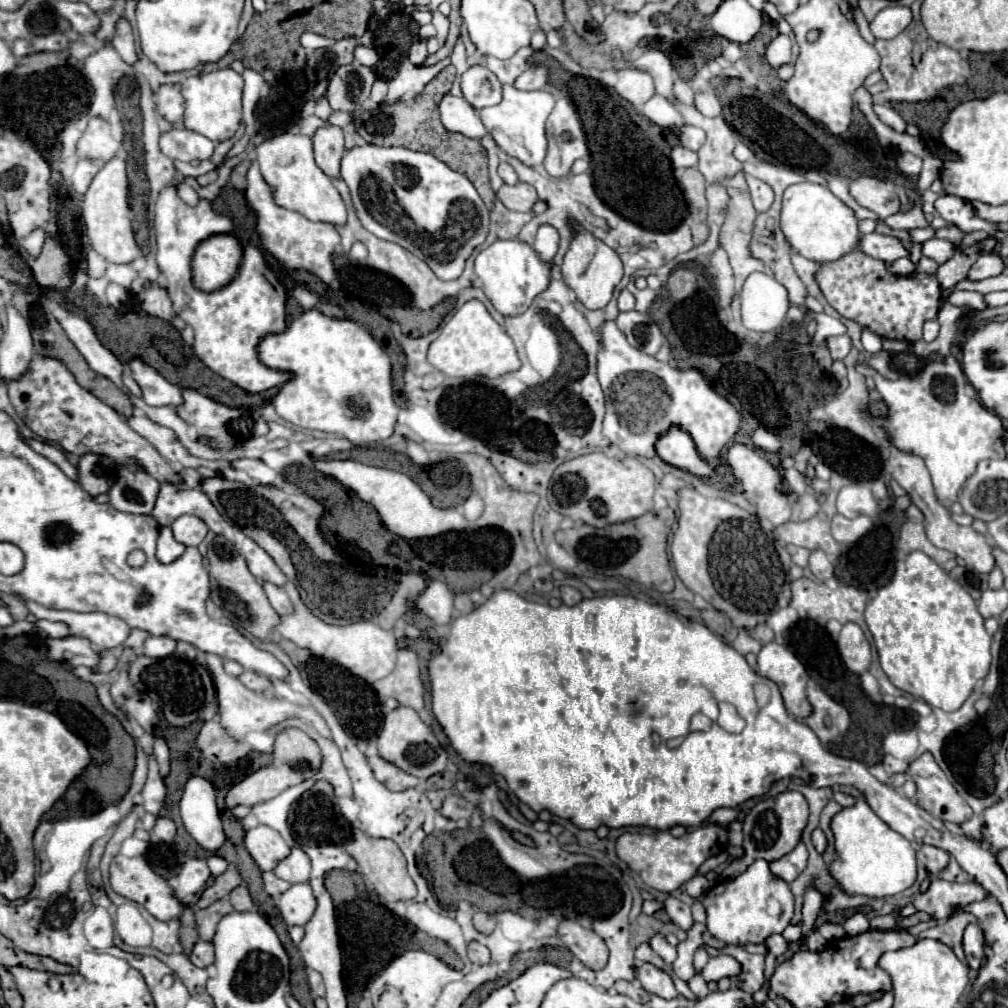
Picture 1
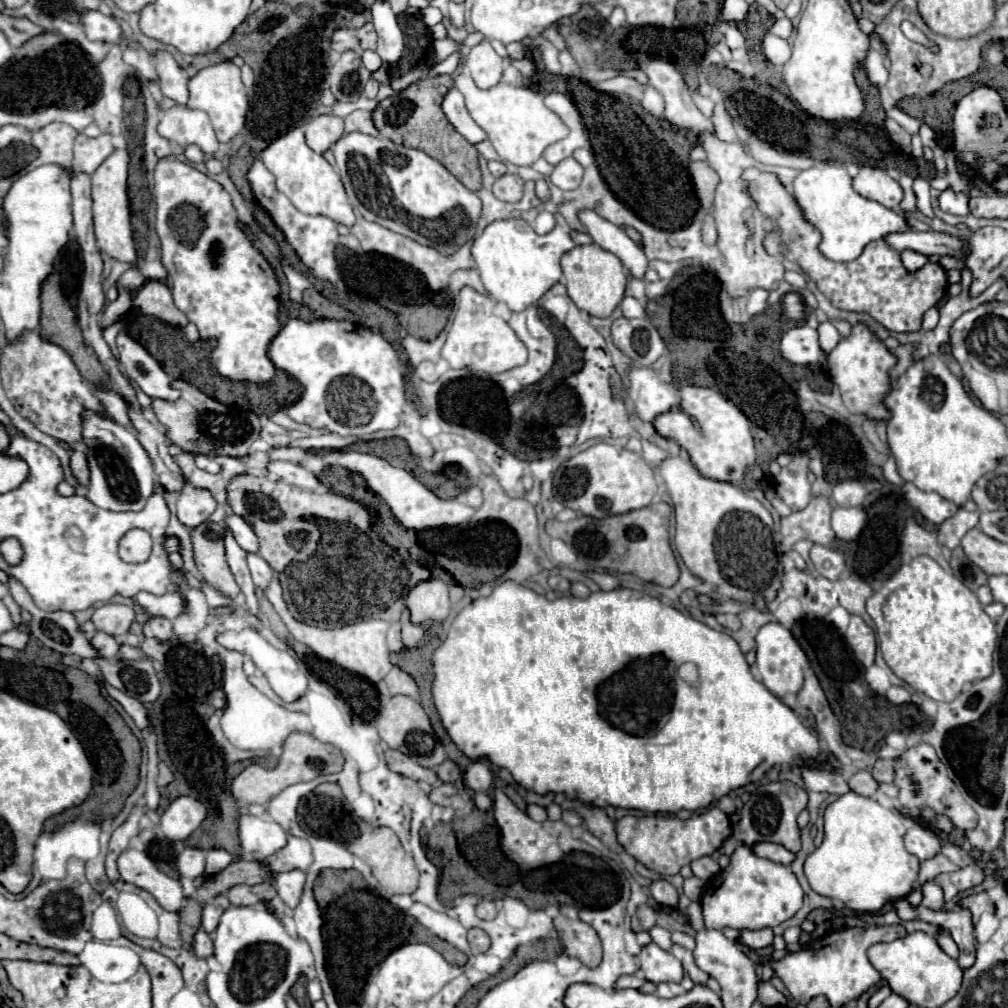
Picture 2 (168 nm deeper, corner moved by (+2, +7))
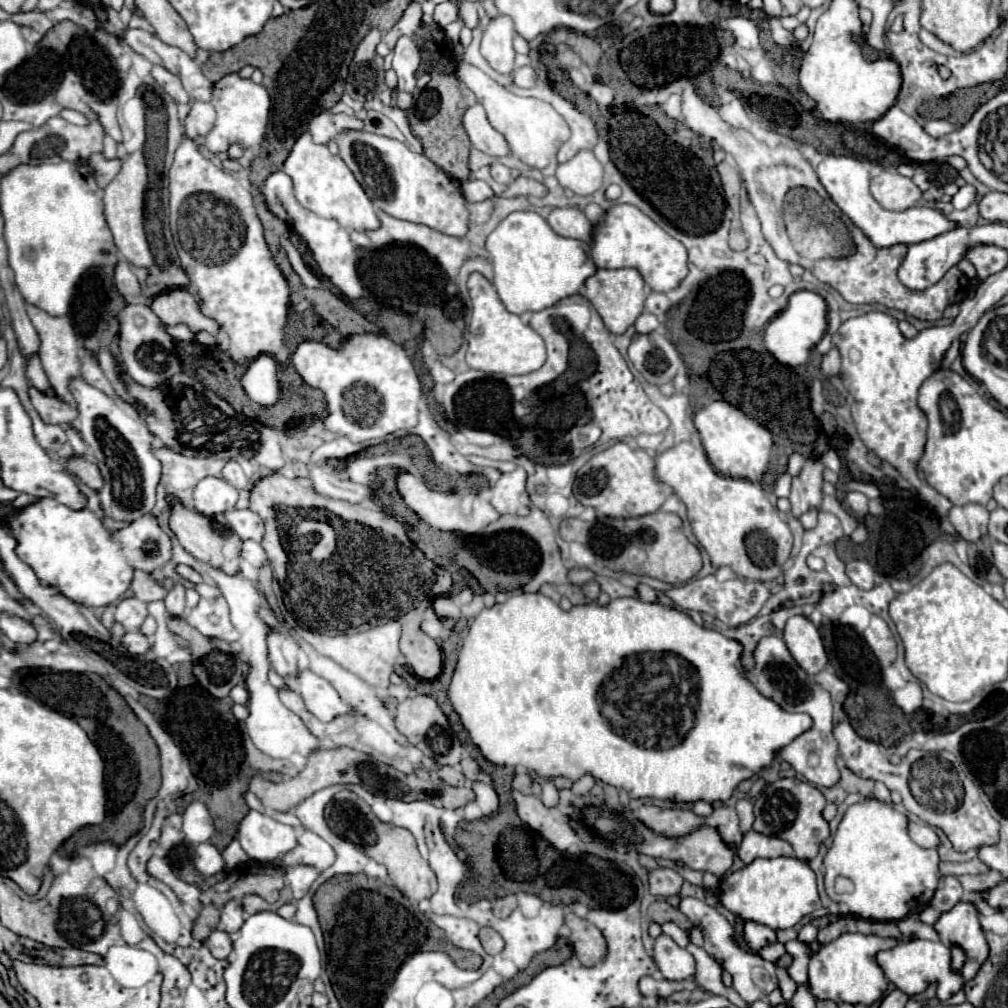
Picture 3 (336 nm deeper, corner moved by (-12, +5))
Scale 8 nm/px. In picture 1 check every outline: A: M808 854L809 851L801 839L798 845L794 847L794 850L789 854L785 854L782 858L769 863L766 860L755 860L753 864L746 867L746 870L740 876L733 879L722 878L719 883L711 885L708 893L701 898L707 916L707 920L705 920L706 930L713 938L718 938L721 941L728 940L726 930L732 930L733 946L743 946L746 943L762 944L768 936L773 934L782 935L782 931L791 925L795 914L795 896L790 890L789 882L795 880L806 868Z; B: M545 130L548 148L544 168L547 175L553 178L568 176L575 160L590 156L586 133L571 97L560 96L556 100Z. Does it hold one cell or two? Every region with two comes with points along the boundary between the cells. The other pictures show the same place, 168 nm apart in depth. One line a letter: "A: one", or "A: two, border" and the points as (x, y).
A: two, border (769, 863), (768, 867), (779, 878), (788, 882)
B: one

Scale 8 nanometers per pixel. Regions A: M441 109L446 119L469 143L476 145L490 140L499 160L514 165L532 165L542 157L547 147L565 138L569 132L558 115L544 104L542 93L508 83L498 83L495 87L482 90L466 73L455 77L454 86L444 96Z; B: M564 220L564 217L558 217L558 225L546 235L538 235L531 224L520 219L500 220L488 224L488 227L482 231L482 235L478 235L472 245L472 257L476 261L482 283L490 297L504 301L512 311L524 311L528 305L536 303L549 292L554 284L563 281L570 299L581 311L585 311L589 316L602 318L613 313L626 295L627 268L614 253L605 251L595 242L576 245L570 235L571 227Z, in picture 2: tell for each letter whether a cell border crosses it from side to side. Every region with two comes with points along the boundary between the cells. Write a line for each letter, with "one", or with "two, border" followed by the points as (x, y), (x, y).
A: two, border (454, 86), (462, 93), (465, 106), (471, 118), (484, 131), (487, 139)
B: two, border (576, 245), (560, 258), (563, 280)

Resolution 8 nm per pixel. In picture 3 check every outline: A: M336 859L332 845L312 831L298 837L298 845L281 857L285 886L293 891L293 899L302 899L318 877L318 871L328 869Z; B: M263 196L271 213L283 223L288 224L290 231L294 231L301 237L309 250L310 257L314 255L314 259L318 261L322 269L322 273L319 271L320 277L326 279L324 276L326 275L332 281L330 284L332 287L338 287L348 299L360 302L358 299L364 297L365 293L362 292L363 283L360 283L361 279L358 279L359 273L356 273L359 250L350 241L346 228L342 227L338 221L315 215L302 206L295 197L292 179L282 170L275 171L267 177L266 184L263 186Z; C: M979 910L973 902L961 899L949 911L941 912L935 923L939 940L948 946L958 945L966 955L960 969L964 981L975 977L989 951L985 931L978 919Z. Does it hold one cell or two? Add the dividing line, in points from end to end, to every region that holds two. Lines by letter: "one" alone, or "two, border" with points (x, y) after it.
A: two, border (284, 868), (290, 865), (309, 864), (317, 871)
B: one
C: one

